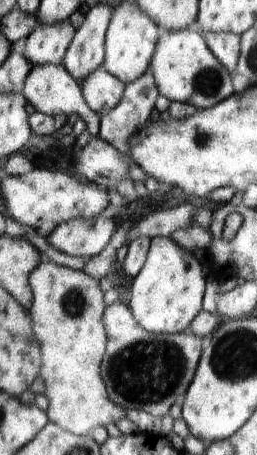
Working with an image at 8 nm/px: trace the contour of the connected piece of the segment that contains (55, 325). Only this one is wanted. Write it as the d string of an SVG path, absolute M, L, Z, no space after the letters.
M48 261L41 263L34 271L31 285L34 304L30 315L34 319L34 331L42 343L42 353L46 353L41 377L44 379L46 396L50 401L47 411L50 421L75 435L90 436L98 428L104 428L110 423L117 424L128 417L128 410L113 401L102 374L102 361L109 350L110 335L106 327L106 313L109 307L106 303L106 293L100 287L100 279L90 277L86 271L77 271L72 267Z

